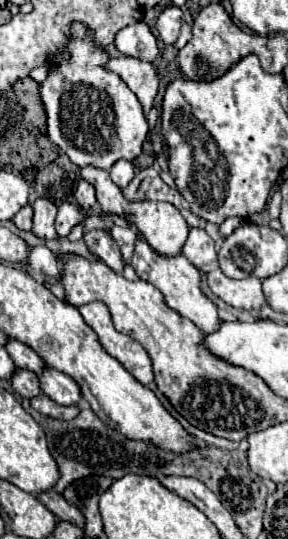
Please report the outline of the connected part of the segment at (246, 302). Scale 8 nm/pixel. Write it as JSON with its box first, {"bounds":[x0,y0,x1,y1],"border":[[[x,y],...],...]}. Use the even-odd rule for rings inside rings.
{"bounds":[208,268,268,310],"border":[[[214,268],[208,272],[208,286],[218,298],[240,310],[260,310],[268,304],[262,290],[262,280],[254,276],[232,280],[224,276],[220,268]]]}

